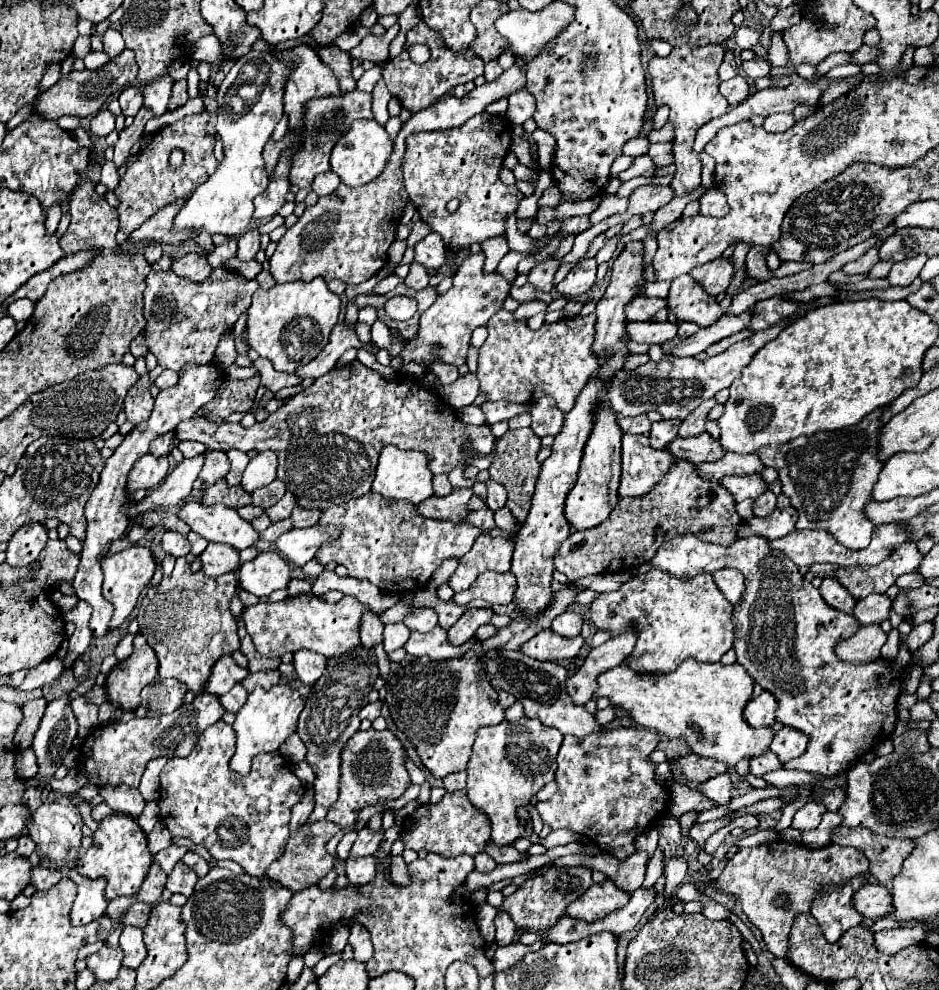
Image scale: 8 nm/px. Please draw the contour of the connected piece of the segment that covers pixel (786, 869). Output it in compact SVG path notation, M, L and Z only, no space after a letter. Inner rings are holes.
M777 839L767 845L739 849L739 853L731 861L727 861L719 879L711 881L711 887L717 893L741 901L743 913L761 931L767 949L775 957L785 957L787 935L791 931L793 917L797 913L807 913L813 899L819 895L823 887L827 885L831 889L843 887L845 881L853 879L855 875L869 877L869 861L861 851L853 847L841 847L831 843L819 849L811 849L811 847ZM781 893L789 895L791 899L789 909L779 909L779 905L775 903L775 897Z

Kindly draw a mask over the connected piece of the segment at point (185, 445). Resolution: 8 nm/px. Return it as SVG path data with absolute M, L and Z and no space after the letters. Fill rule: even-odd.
M181 441L177 447L185 457L195 457L207 449L203 443L197 443L197 441Z

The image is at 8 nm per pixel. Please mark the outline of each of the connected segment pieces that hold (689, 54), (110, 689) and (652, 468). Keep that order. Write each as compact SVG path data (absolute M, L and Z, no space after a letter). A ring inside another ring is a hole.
M687 43L685 47L673 49L667 57L655 55L649 63L649 73L651 73L651 83L653 83L653 95L655 95L655 105L667 105L671 109L669 113L669 123L675 127L675 139L673 139L673 151L675 151L675 165L677 173L671 181L675 197L687 195L695 191L701 183L701 161L695 153L691 153L697 129L705 125L709 119L715 119L717 115L725 115L729 111L727 99L719 93L719 65L723 61L725 49L721 45L701 45L693 47Z
M137 635L133 647L133 655L117 663L105 683L109 703L125 711L135 711L139 707L141 689L157 677L157 657L149 643Z
M623 435L623 473L619 497L641 497L669 471L673 455L649 445L647 435Z

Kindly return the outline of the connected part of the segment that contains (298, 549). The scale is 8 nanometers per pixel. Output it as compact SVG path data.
M309 527L309 529L289 529L285 531L277 541L275 541L275 549L287 557L289 561L293 561L295 565L303 567L307 561L311 561L317 553L317 549L321 547L323 541L337 537L339 533L333 527Z

